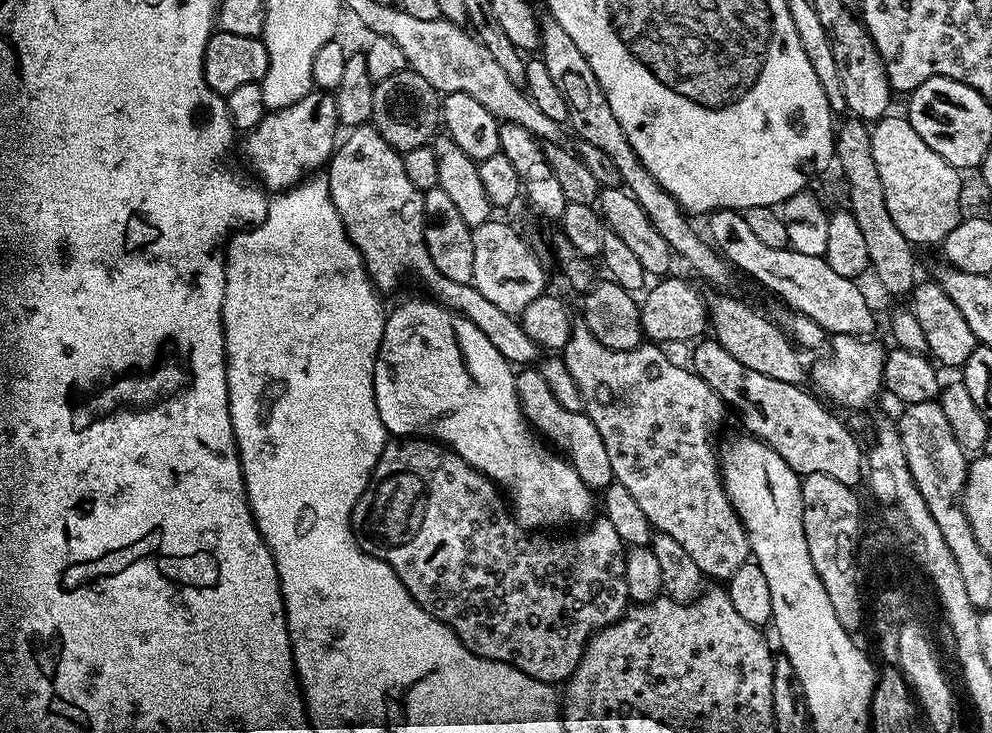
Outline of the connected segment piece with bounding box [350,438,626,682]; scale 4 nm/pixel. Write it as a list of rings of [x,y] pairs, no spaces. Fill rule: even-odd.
[[[392,438],[384,445],[380,460],[374,466],[364,492],[352,508],[350,517],[352,532],[356,536],[356,545],[366,554],[386,562],[398,574],[402,586],[406,586],[408,593],[414,598],[422,610],[426,610],[436,620],[440,620],[464,645],[474,653],[487,660],[497,660],[503,664],[513,664],[522,674],[535,680],[545,682],[563,681],[571,673],[575,663],[580,659],[582,645],[588,637],[598,628],[611,624],[613,620],[622,616],[626,610],[625,605],[620,605],[626,600],[623,591],[616,592],[616,580],[612,577],[612,563],[617,560],[622,552],[622,541],[618,530],[610,526],[610,522],[597,518],[589,528],[576,532],[573,536],[548,536],[552,534],[529,534],[516,523],[501,489],[493,484],[481,472],[475,472],[457,452],[444,447],[439,442],[428,438]]]

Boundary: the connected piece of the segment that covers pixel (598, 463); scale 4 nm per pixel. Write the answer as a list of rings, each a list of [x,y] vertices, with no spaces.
[[[524,366],[516,372],[516,396],[528,423],[545,441],[551,442],[567,457],[589,490],[603,490],[613,483],[610,457],[606,454],[606,445],[602,443],[602,434],[598,434],[598,426],[590,422],[584,411],[566,410],[566,406],[558,403],[550,386],[546,386],[546,380],[535,367]]]

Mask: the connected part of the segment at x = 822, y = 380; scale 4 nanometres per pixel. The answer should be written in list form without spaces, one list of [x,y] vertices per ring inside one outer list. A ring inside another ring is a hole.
[[[835,334],[827,341],[826,351],[820,354],[825,356],[818,357],[813,364],[811,362],[811,387],[825,401],[833,400],[828,402],[833,405],[841,404],[844,408],[850,408],[849,410],[862,410],[879,392],[882,392],[886,348],[872,339],[850,334]]]

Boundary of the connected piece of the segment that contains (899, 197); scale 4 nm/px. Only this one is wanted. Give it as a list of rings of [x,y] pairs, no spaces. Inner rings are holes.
[[[889,114],[875,121],[869,136],[886,207],[896,228],[914,246],[943,243],[964,214],[961,171],[927,146],[903,115]]]

